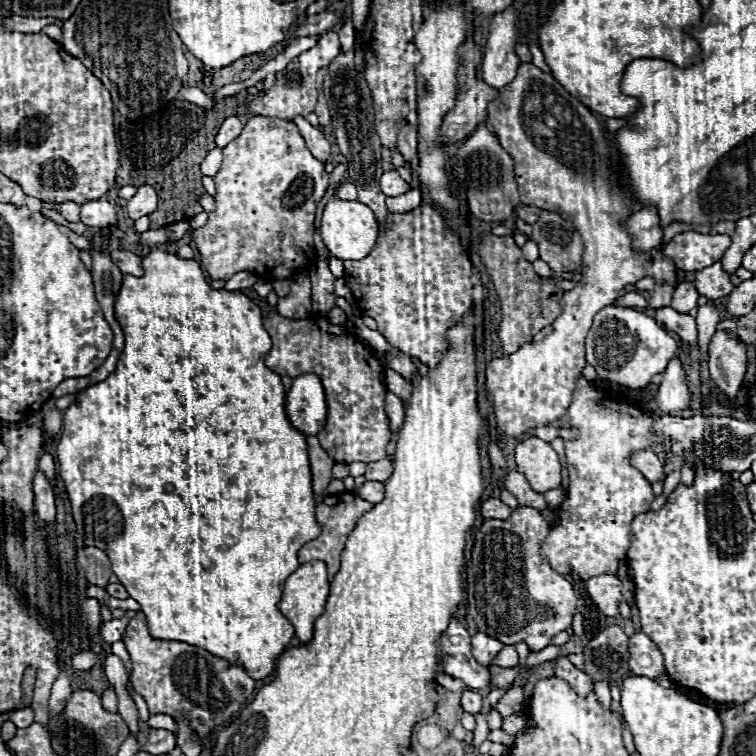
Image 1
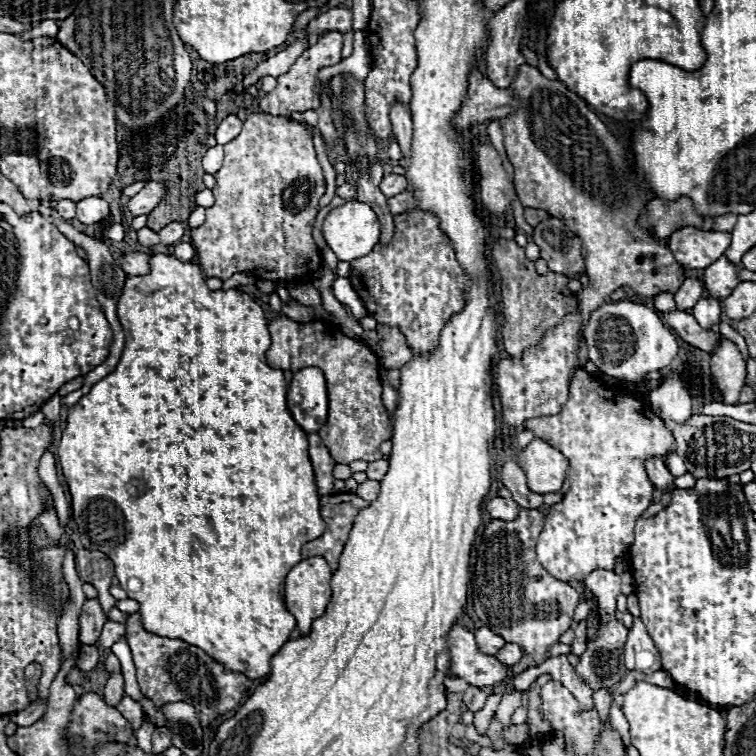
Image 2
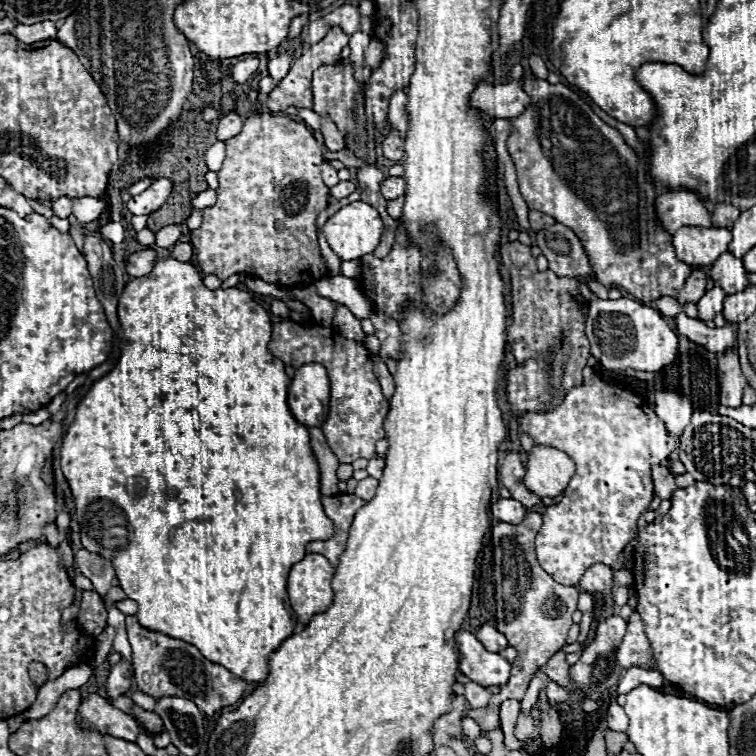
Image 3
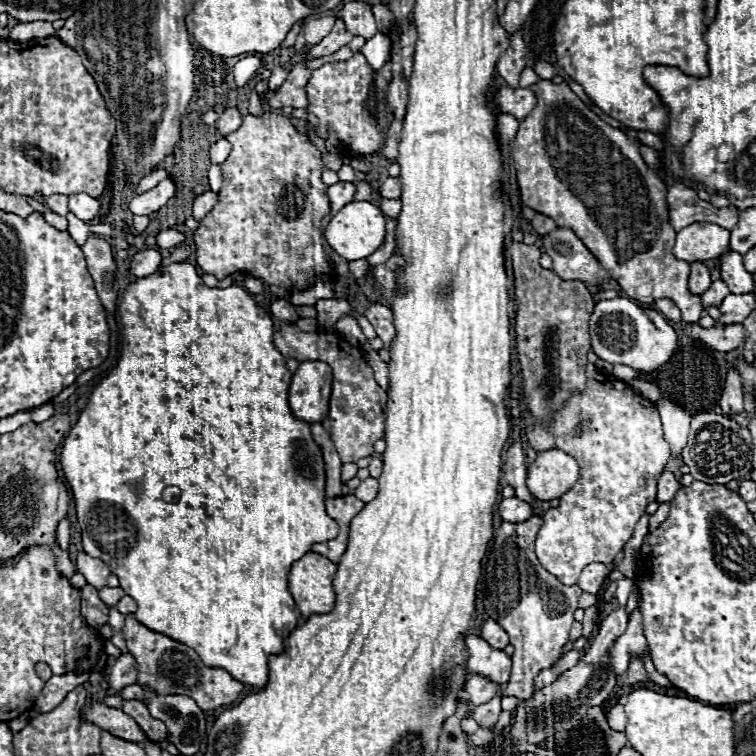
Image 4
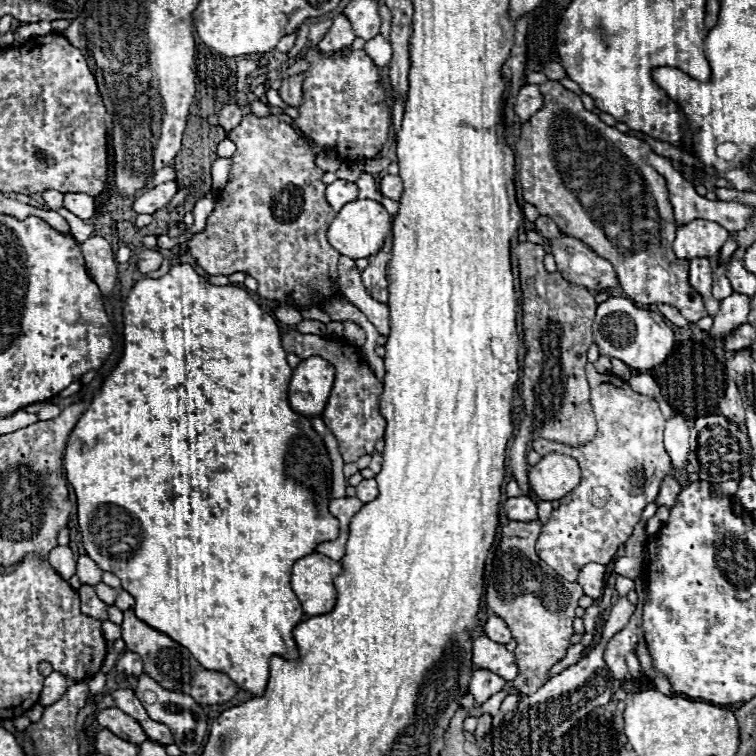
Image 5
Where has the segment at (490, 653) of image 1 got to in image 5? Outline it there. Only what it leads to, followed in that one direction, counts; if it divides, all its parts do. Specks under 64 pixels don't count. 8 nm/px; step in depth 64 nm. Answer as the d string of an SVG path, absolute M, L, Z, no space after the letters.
M490 616L488 622L486 622L486 636L494 642L500 642L500 644L506 644L512 640L512 634L510 634L510 628L506 626L506 622L498 616Z

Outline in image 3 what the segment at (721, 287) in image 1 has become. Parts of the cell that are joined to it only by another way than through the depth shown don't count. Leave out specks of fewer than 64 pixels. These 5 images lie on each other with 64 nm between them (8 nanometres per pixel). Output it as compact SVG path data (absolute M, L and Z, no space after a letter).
M730 252L722 254L722 258L718 258L718 262L714 262L710 270L714 284L722 286L726 294L734 294L734 290L744 290L746 286L750 286L746 274L748 272L744 270L742 258L734 258L734 254Z

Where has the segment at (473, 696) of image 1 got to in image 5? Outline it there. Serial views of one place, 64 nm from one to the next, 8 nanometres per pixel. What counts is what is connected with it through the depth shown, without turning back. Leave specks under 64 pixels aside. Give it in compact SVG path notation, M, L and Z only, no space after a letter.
M474 670L468 692L476 698L476 704L484 704L490 696L500 692L506 686L498 674L490 674L490 670Z

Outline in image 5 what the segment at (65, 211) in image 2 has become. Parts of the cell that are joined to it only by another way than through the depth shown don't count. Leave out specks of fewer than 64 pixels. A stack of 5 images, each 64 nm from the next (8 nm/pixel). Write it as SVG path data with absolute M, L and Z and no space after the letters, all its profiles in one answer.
M44 190L42 198L44 198L44 204L50 206L52 210L62 208L62 194L58 190Z

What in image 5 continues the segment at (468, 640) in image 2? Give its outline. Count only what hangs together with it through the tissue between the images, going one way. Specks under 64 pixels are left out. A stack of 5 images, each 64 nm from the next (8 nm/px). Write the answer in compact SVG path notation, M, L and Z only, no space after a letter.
M486 636L472 640L474 658L472 662L478 668L486 668L502 676L506 682L512 682L518 676L518 664L514 652L510 652L504 644L498 644Z

